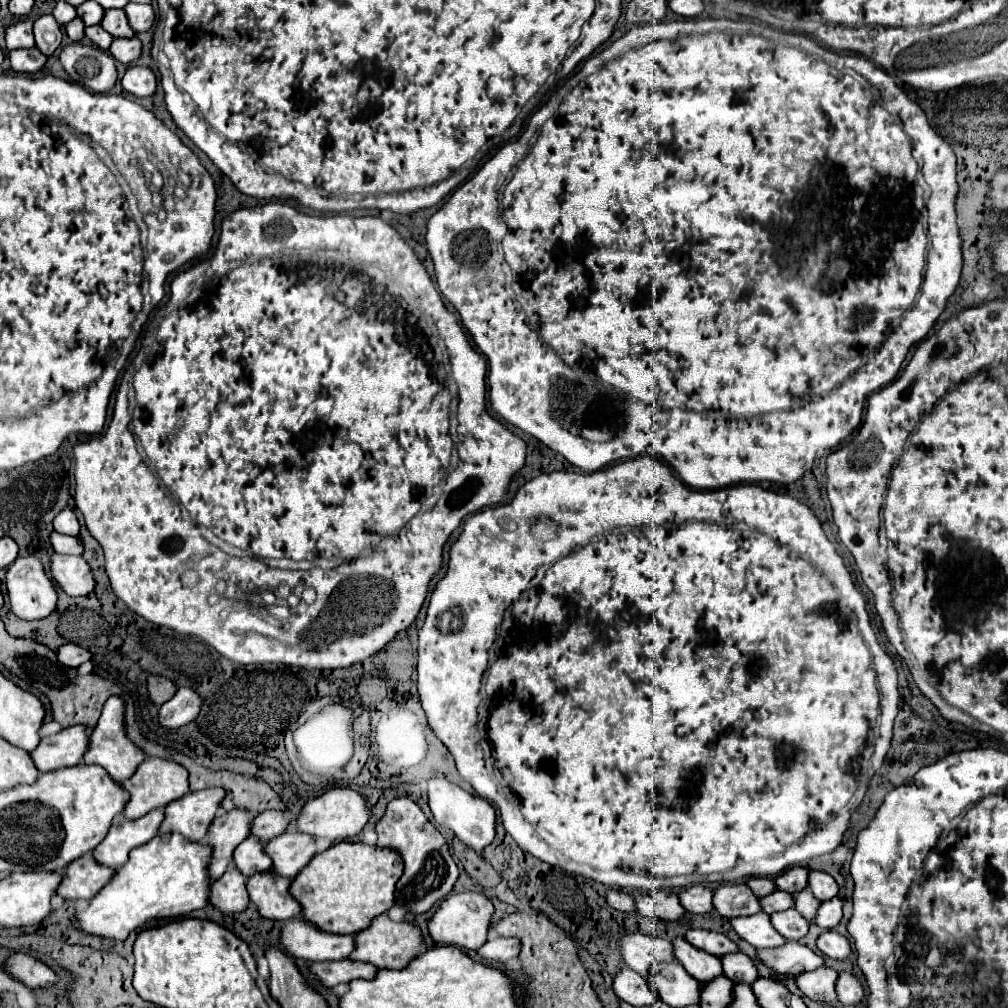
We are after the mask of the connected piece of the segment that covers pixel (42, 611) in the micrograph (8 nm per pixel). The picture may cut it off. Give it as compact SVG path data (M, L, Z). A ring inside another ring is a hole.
M34 556L16 558L6 572L10 610L20 620L40 620L56 608L56 586Z

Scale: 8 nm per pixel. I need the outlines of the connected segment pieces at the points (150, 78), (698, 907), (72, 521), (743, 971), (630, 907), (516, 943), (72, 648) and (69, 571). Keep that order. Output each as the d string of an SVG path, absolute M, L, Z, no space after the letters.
M128 66L124 78L122 78L122 88L138 98L152 96L156 90L156 76L148 66Z
M690 886L678 894L678 900L686 912L708 914L714 910L712 890L706 886Z
M64 508L54 518L54 530L56 532L62 532L62 534L68 534L68 536L78 536L80 524L78 524L78 518L76 518L76 514L74 514L72 508Z
M742 952L722 956L720 962L722 962L722 968L724 968L724 976L728 976L732 982L752 984L758 978L758 970L756 970L754 962Z
M606 890L604 894L606 902L616 908L616 910L622 910L622 912L634 912L634 900L630 898L628 892L624 890Z
M494 938L494 940L488 940L480 950L478 954L490 962L508 962L512 958L516 958L520 952L520 940L514 940L514 938Z
M64 644L58 648L58 662L66 668L78 668L80 664L88 662L92 654L86 648L80 648L78 644Z
M52 554L50 576L68 596L86 596L94 590L92 570L82 556Z

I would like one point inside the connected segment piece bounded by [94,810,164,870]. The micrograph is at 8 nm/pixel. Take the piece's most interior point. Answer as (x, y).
(124, 835)

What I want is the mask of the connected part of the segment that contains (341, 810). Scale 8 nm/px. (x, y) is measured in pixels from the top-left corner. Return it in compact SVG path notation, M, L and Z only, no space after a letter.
M330 788L326 794L310 800L304 804L302 814L296 820L296 830L302 834L310 834L312 838L328 838L328 840L346 840L356 836L366 822L370 820L370 808L366 806L366 800L362 794L358 794L352 788Z

